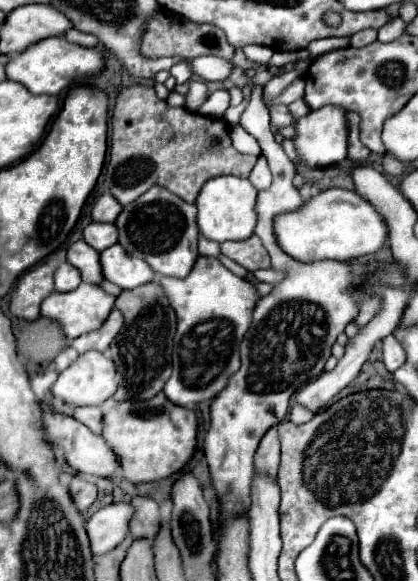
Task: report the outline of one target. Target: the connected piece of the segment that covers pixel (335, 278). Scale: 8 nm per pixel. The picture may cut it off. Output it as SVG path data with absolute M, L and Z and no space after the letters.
M254 85L252 87L252 99L246 107L246 111L242 113L240 125L258 139L258 145L262 147L262 155L268 159L270 171L272 171L272 187L266 191L258 193L258 203L256 203L256 211L258 211L258 225L256 225L256 235L262 239L262 245L266 247L266 251L270 253L270 261L272 261L272 269L282 271L284 279L280 283L272 285L270 295L262 297L256 303L254 309L254 321L248 329L248 333L244 335L244 341L240 345L240 355L242 355L242 367L238 373L234 373L230 377L228 387L218 393L218 397L214 399L212 407L210 407L210 415L212 415L212 423L210 423L210 431L206 433L204 439L204 453L206 453L206 461L210 467L210 481L212 481L212 489L218 495L218 501L224 503L234 503L234 505L242 505L246 507L244 511L248 511L250 507L250 493L252 493L252 479L254 479L254 453L258 449L260 439L266 435L268 429L272 429L274 425L278 425L286 413L288 413L288 401L290 395L304 385L306 381L318 377L324 371L324 363L330 357L330 349L336 341L336 337L346 329L348 323L352 323L358 315L358 301L352 295L352 289L348 289L350 285L356 285L358 275L354 273L354 267L346 261L312 261L312 263L302 263L302 261L294 261L292 257L288 257L286 253L282 253L282 249L276 243L274 237L274 217L278 217L280 213L290 213L294 209L300 209L304 199L300 197L298 189L292 185L292 177L296 175L296 167L294 163L288 159L288 155L284 153L284 149L274 141L274 133L270 127L270 115L266 105L262 103L262 85Z

